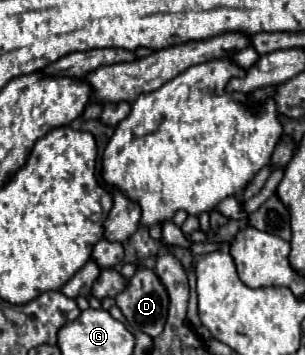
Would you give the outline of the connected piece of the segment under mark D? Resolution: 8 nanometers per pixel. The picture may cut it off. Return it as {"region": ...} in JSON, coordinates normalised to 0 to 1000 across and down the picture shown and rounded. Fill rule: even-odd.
{"region":[[[449,755],[416,811],[384,834],[384,862],[436,930],[508,952],[548,907],[554,828],[502,761]]]}

